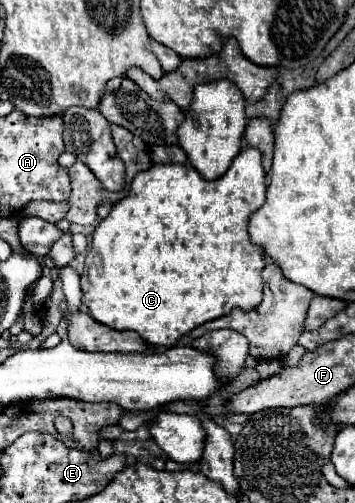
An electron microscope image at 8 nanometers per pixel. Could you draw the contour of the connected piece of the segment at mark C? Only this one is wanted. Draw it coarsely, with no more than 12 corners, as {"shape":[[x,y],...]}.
{"shape":[[260,150],[152,164],[94,230],[82,302],[174,346],[262,300]]}

